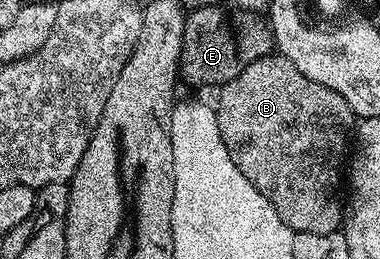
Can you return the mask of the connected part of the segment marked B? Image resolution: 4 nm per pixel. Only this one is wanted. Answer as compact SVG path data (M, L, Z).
M273 53L250 61L234 81L219 88L220 100L214 103L218 129L230 157L238 169L274 205L278 217L293 233L330 233L340 231L346 214L346 203L340 199L340 170L348 151L348 138L354 135L357 116L348 102L334 89L310 81L306 73L298 73L285 55Z

